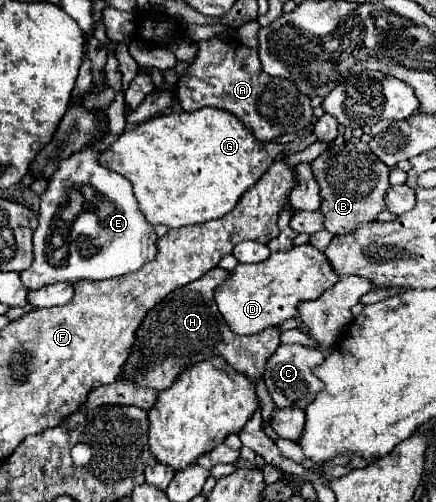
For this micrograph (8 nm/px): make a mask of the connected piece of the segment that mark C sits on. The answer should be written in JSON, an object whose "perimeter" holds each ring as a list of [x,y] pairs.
{"perimeter":[[[279,345],[277,351],[269,357],[269,361],[265,365],[265,375],[263,375],[265,387],[267,387],[275,407],[279,407],[279,409],[299,407],[299,409],[303,409],[305,405],[309,405],[313,401],[313,395],[317,395],[317,391],[321,391],[321,381],[315,379],[311,369],[321,365],[323,359],[325,359],[325,355],[313,347]]]}

